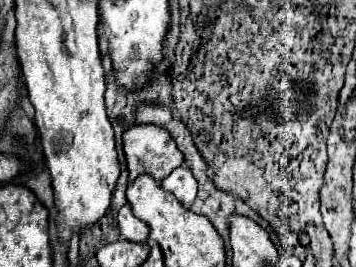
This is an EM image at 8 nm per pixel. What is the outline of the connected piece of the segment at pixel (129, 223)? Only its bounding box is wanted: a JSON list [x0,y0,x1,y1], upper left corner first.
[117,204,149,242]

